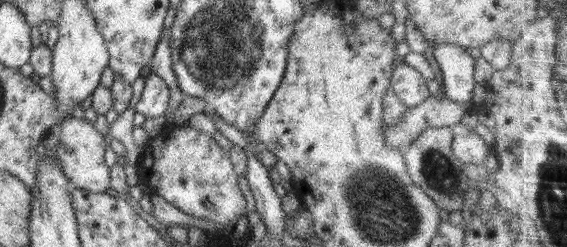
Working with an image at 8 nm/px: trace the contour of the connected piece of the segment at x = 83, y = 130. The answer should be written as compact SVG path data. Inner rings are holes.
M69 116L60 126L59 144L56 145L57 165L71 186L91 193L103 193L111 189L110 169L103 157L108 147L108 138L98 132L84 117L79 119Z

